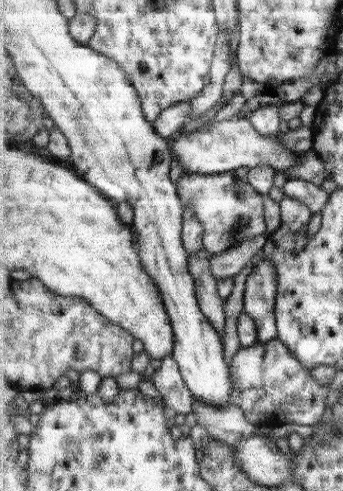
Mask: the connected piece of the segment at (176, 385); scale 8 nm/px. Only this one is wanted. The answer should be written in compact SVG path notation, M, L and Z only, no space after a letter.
M174 354L163 360L163 366L154 375L154 384L166 399L168 406L175 409L179 416L195 411L196 395L191 390Z

